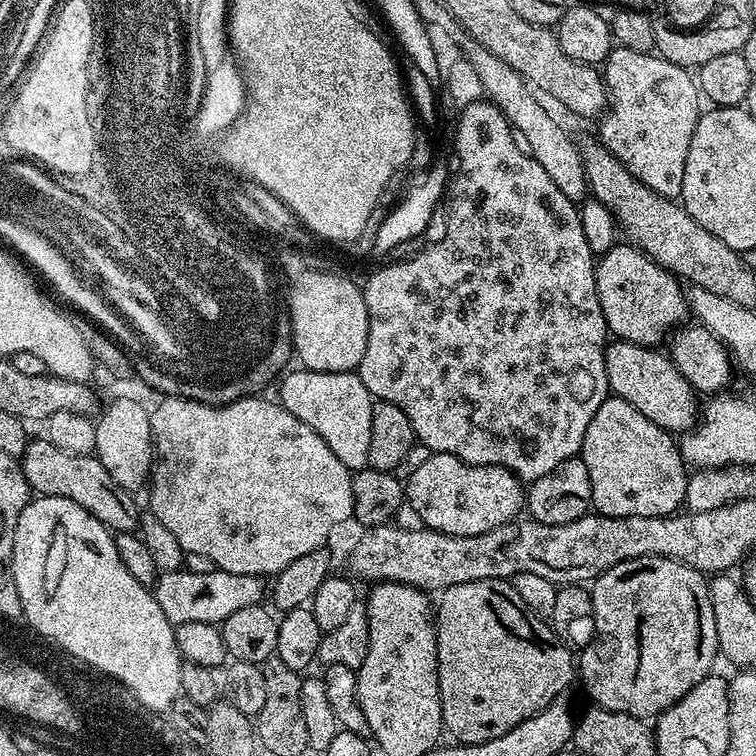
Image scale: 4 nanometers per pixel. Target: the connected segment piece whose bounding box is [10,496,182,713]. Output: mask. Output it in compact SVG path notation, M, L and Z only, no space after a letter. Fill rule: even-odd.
M36 496L29 499L29 502L18 518L18 526L14 530L14 546L12 547L12 577L18 590L20 599L20 610L23 619L28 619L31 631L39 634L44 640L51 642L56 648L68 653L69 656L83 661L89 668L97 673L103 673L105 676L112 677L120 681L134 697L137 704L143 708L149 708L155 713L163 713L164 708L171 709L177 697L181 695L180 691L180 666L182 657L178 646L176 645L176 629L162 614L162 606L158 606L155 595L145 585L134 582L134 577L126 571L126 566L122 566L122 558L118 558L116 541L113 533L98 518L94 518L78 502L70 502L70 498L61 496Z

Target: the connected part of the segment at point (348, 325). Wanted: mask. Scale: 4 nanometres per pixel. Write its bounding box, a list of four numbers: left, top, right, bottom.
[292,270,368,372]

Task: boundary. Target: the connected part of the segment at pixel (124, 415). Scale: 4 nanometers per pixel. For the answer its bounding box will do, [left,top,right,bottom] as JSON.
[96,398,154,490]

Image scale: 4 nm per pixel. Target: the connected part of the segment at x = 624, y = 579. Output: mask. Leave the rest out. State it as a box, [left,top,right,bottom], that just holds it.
[578,556,720,718]

